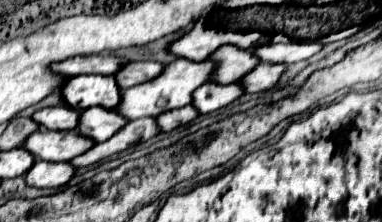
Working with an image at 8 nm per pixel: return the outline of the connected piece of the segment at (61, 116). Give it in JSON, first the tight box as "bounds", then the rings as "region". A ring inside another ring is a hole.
{"bounds":[33,106,79,130],"region":[[[53,106],[35,112],[33,120],[49,130],[75,130],[79,112],[73,112],[73,108],[69,106]]]}

